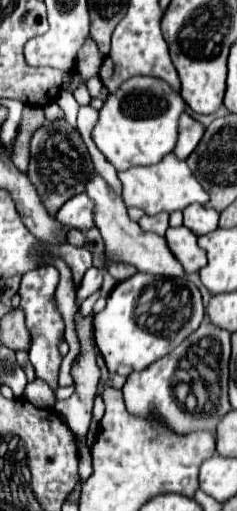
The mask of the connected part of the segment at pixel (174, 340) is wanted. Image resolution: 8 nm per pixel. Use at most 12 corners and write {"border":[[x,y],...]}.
{"border":[[134,274],[94,316],[110,372],[128,376],[202,322],[188,278]]}

